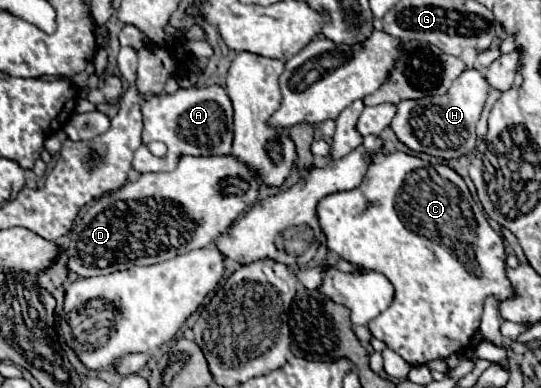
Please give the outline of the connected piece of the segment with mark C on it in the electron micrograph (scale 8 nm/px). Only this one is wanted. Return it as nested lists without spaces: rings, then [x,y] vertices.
[[[394,152],[394,154],[382,156],[380,160],[376,160],[376,162],[370,164],[370,168],[368,168],[368,172],[366,172],[366,176],[364,176],[364,180],[362,180],[362,184],[358,188],[326,196],[318,204],[318,220],[320,220],[320,226],[322,226],[322,232],[326,236],[326,244],[328,244],[330,252],[336,252],[340,258],[344,258],[344,260],[348,260],[348,262],[352,262],[356,266],[382,272],[394,284],[396,296],[394,296],[392,306],[386,312],[382,312],[378,318],[374,318],[368,324],[368,328],[370,328],[370,332],[372,332],[374,338],[386,342],[388,348],[392,348],[394,352],[398,352],[412,366],[426,364],[428,360],[434,360],[434,358],[446,358],[446,356],[450,356],[454,352],[464,350],[470,344],[470,338],[474,336],[474,332],[480,326],[484,298],[490,296],[490,294],[494,294],[498,300],[504,300],[504,298],[508,298],[508,296],[514,294],[514,290],[512,290],[512,286],[510,286],[510,282],[506,278],[506,270],[504,270],[504,258],[506,258],[504,256],[504,242],[498,236],[498,232],[494,232],[492,226],[488,224],[482,206],[472,200],[472,194],[470,194],[466,182],[462,180],[462,176],[458,172],[454,172],[450,166],[444,166],[444,164],[424,166],[420,162],[420,158],[414,158],[412,154],[406,154],[406,152]]]

